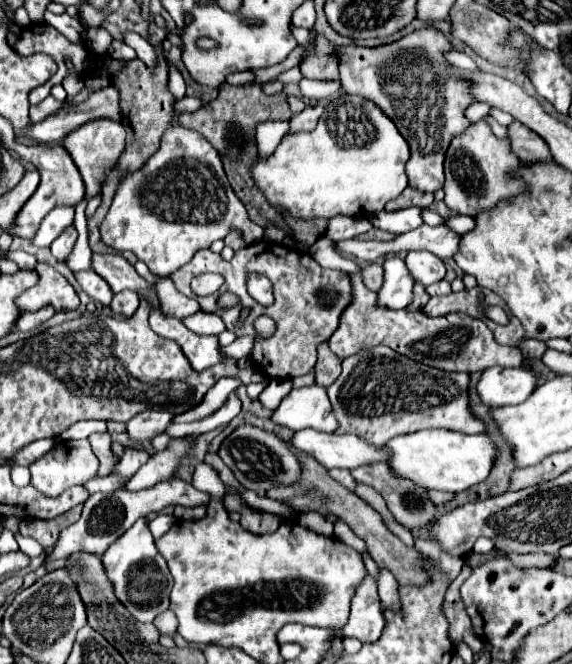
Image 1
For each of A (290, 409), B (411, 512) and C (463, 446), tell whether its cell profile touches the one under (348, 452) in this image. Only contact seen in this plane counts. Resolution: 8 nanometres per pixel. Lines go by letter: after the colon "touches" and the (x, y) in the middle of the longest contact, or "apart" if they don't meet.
A: touches (314, 428)
B: touches (367, 463)
C: touches (387, 451)

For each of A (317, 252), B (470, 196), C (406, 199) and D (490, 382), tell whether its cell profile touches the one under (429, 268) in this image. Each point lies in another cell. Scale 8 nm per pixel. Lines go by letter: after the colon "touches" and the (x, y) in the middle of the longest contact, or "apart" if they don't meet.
A: apart
B: apart
C: apart
D: apart

